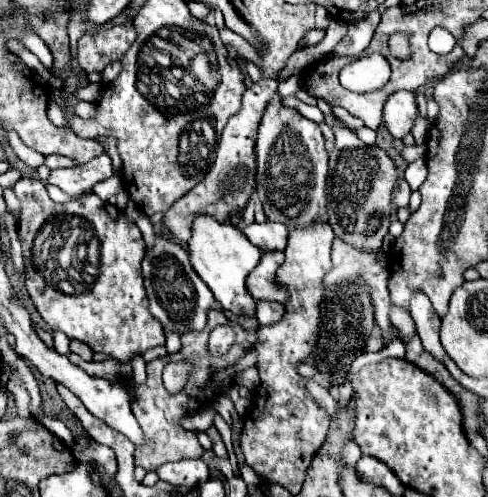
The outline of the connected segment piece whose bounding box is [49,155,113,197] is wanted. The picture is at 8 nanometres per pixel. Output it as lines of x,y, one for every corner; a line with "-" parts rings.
99,155
85,165
71,167
71,169
55,169
49,175
49,183
57,185
71,197
79,197
83,193
93,191
93,187
113,175
112,161
109,155

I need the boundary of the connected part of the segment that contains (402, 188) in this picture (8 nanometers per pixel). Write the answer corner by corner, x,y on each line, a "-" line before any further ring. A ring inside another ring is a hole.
399,179
397,183
397,189
395,189
395,197
393,197
393,203
397,209
401,207
409,207
409,195
411,195
411,189
407,185
405,179

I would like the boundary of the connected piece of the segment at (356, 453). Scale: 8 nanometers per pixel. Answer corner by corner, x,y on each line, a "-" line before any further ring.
349,442
345,445
344,452
343,452
343,458
348,467
355,468
356,463
361,458
361,456
362,456
362,452
359,449
357,444
353,442

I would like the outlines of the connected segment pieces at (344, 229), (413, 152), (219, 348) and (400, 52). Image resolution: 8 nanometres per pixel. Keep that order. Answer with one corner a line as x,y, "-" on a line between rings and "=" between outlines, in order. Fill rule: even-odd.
323,103
325,123
335,133
335,151
329,155
329,175
327,175
327,215
333,231
345,243
359,247
369,253
381,251
383,237
389,233
391,221
391,195
397,181
397,171
389,155
375,147
365,145
353,131
341,127
333,115
331,105
=
409,145
401,151
401,157
407,161
407,163
413,163
413,161
424,158
427,151
425,145
=
223,325
223,327
215,329
215,331
211,331
209,349
211,349
213,353
221,355
221,353
225,353
225,351
231,347
233,339
235,339
235,333
233,333
233,329
231,329
229,325
=
393,35
389,39
389,47
391,47
393,55
397,55
399,59
407,59
409,57
409,41
407,41
407,35

